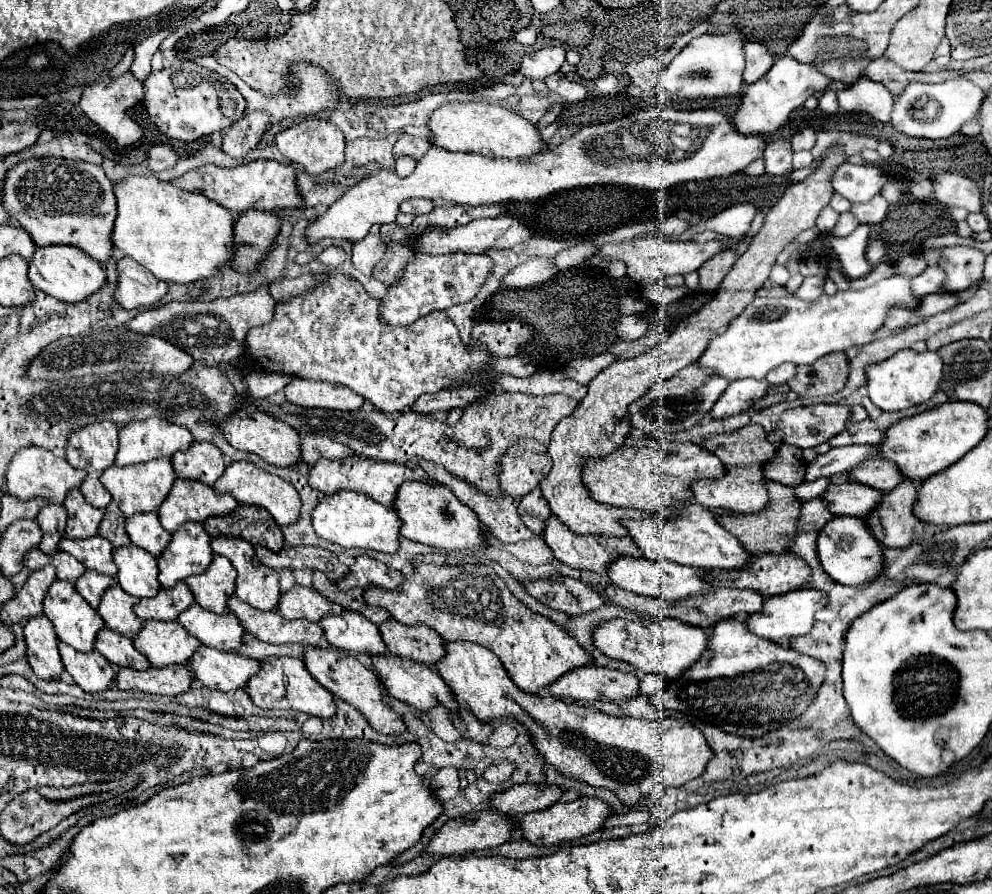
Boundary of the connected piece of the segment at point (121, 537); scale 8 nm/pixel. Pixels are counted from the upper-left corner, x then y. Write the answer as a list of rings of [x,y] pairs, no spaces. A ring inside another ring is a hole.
[[[113,502],[105,508],[105,518],[101,520],[97,534],[101,538],[109,540],[115,548],[131,544],[131,540],[129,540],[129,536],[125,532],[125,516],[121,514],[119,506],[115,506]]]

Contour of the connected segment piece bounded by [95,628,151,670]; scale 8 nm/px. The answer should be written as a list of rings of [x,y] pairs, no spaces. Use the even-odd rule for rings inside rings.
[[[109,628],[101,630],[95,642],[95,648],[111,662],[117,666],[129,666],[135,670],[147,670],[151,668],[145,656],[133,646],[133,640],[127,636],[121,636]]]

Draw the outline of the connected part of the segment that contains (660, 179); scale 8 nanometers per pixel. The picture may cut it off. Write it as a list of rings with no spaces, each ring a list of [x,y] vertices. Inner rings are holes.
[[[619,108],[621,112],[617,112],[617,118],[611,120],[611,122],[605,122],[605,124],[595,124],[595,126],[585,126],[581,128],[573,138],[565,140],[561,146],[553,148],[553,150],[547,150],[545,154],[539,154],[539,156],[533,156],[533,158],[525,158],[525,160],[503,160],[503,158],[483,158],[481,154],[457,154],[457,152],[449,152],[449,150],[441,150],[439,146],[431,146],[429,152],[417,162],[417,170],[407,176],[407,178],[399,178],[395,172],[379,172],[375,176],[369,176],[369,178],[363,178],[357,186],[349,188],[323,216],[319,216],[309,228],[307,228],[307,236],[311,242],[317,242],[321,238],[341,238],[341,240],[351,240],[351,242],[357,242],[361,238],[365,238],[369,234],[369,228],[373,224],[391,224],[395,222],[395,216],[397,216],[397,210],[399,210],[399,204],[403,200],[409,200],[409,198],[429,198],[429,200],[447,200],[447,202],[453,202],[453,204],[471,204],[471,206],[481,206],[481,204],[497,204],[497,202],[509,202],[509,200],[537,200],[537,198],[543,198],[543,196],[549,196],[551,192],[557,192],[557,190],[571,190],[571,188],[583,188],[583,186],[603,186],[603,184],[623,184],[623,186],[629,186],[629,188],[639,188],[639,190],[663,190],[663,188],[671,188],[675,184],[681,184],[681,182],[691,182],[691,180],[709,180],[709,178],[717,178],[717,176],[729,176],[729,174],[735,174],[739,170],[743,170],[749,162],[757,160],[763,157],[764,150],[767,146],[767,141],[763,136],[743,136],[739,134],[731,122],[715,112],[715,110],[695,110],[695,112],[677,112],[673,108],[647,108],[647,110],[639,110],[639,112],[633,112],[629,116],[625,116],[625,108]]]

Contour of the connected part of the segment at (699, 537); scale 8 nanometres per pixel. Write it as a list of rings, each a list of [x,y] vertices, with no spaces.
[[[685,504],[685,510],[673,520],[667,520],[665,516],[661,520],[659,516],[651,520],[629,520],[625,522],[625,526],[649,560],[671,560],[681,566],[697,566],[703,570],[735,570],[745,566],[749,558],[753,558],[753,554],[745,550],[745,546],[741,546],[741,542],[719,522],[715,522],[713,516],[705,508],[701,508],[701,504]]]

